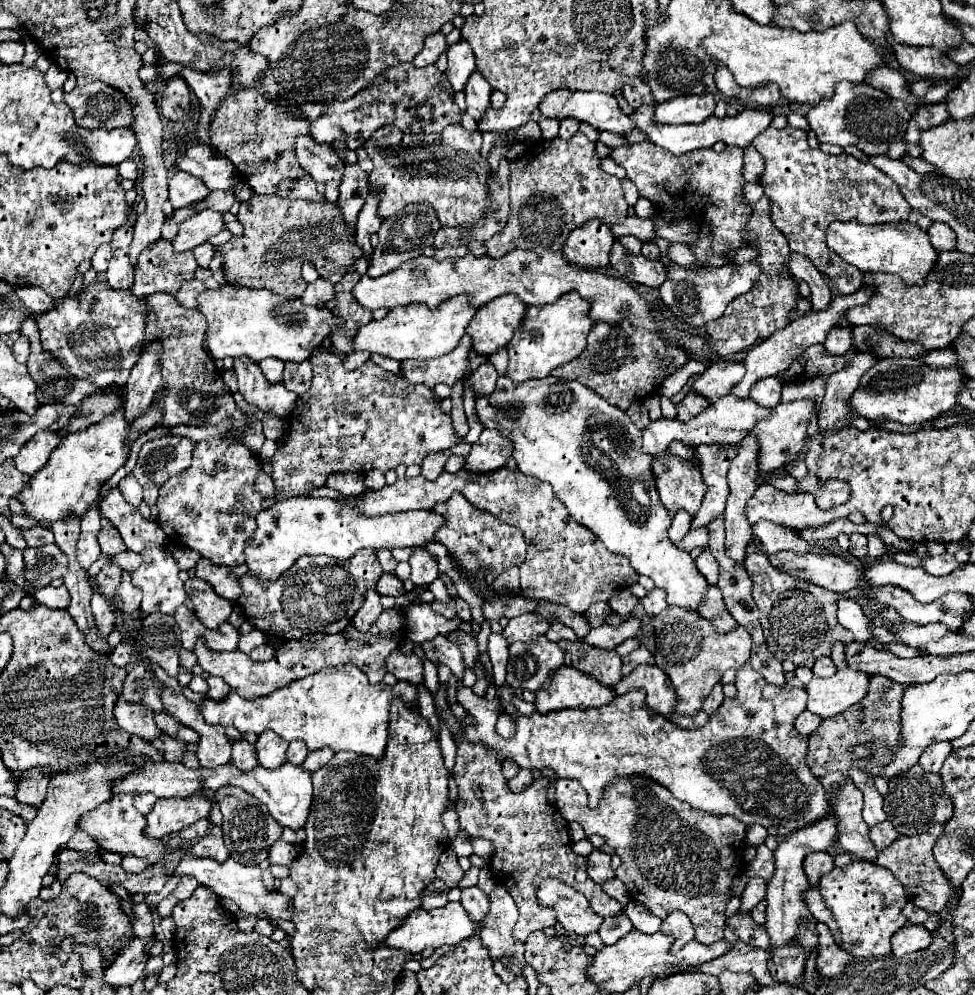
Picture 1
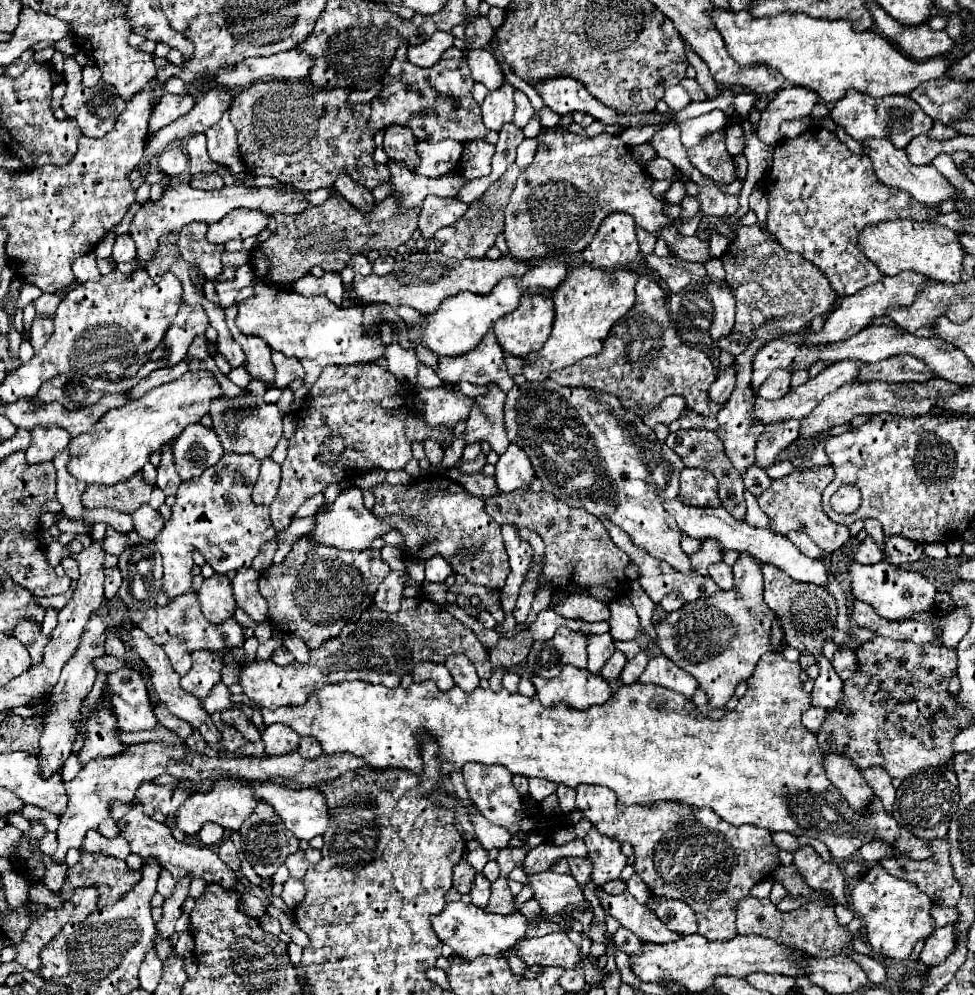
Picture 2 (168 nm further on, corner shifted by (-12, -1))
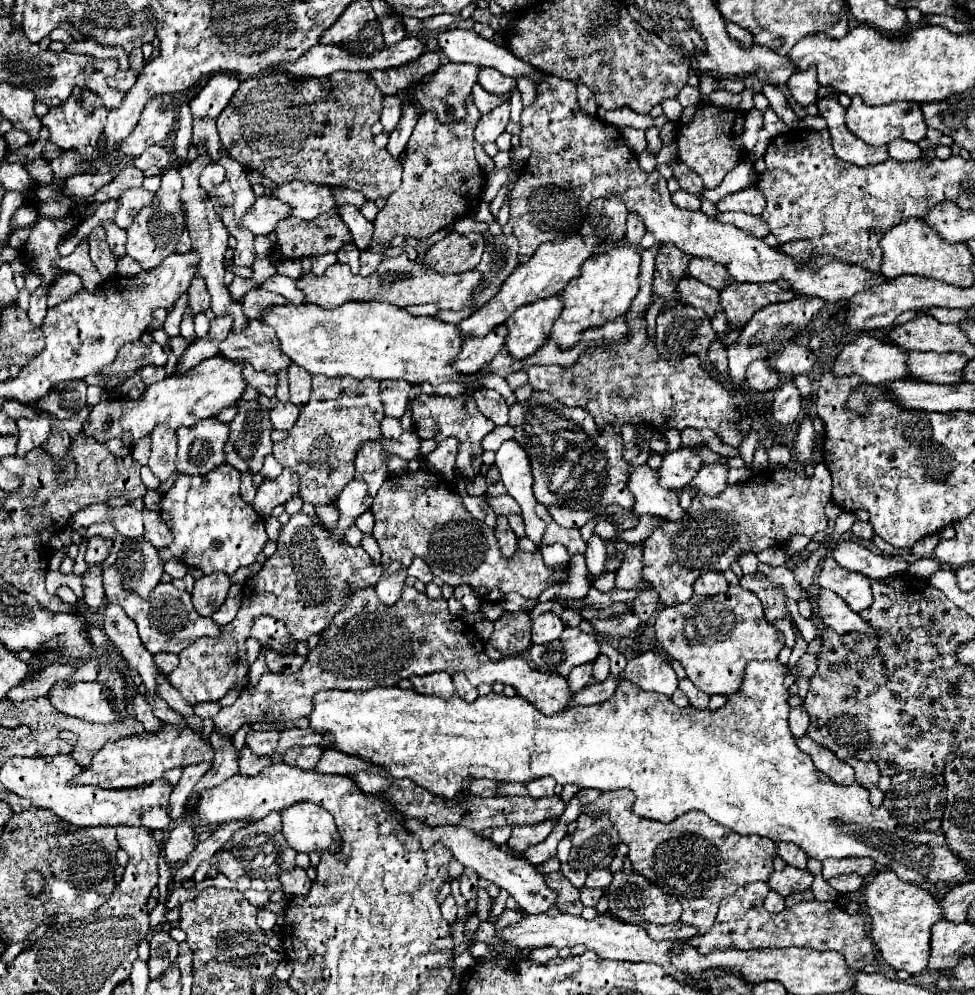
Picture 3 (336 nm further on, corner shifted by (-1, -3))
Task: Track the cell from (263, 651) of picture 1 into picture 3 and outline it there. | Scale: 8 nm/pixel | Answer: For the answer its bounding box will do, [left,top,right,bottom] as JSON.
[266,650,306,674]

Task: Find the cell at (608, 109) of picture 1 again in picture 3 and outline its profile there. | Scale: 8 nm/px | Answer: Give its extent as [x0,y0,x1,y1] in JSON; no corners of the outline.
[438,30,548,86]

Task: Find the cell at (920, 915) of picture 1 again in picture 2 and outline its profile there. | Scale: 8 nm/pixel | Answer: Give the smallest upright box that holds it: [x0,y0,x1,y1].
[931,906,957,926]

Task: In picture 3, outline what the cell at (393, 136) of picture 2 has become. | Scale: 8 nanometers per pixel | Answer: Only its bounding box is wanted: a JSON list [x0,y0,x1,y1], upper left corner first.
[380,96,402,133]

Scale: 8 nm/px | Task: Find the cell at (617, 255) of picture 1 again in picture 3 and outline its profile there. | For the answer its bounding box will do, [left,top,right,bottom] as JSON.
[676,276,720,318]

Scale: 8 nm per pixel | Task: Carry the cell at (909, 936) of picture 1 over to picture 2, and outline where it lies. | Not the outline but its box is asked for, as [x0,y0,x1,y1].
[921,926,955,966]

